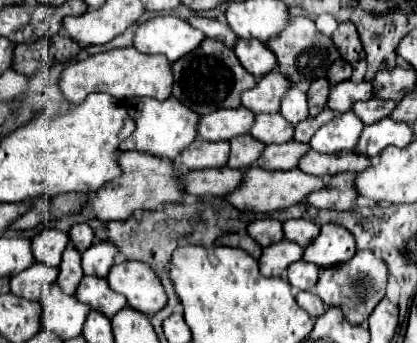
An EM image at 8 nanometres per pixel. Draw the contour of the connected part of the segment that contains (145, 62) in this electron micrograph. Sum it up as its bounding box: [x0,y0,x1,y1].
[58,46,174,104]

